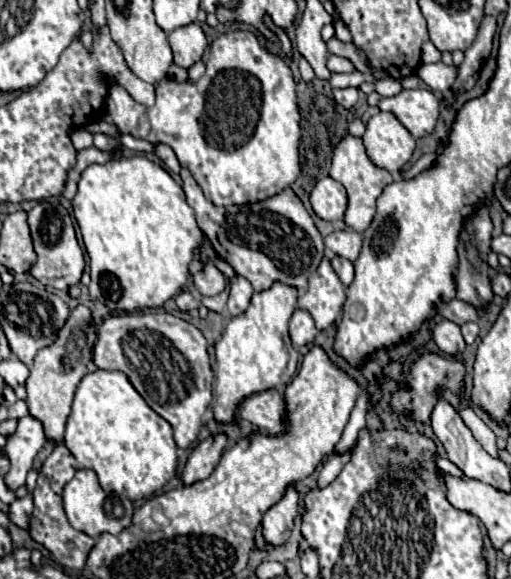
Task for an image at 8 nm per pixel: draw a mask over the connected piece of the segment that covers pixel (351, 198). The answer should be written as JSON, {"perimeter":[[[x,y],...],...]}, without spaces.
{"perimeter":[[[346,135],[334,149],[334,155],[332,155],[332,165],[330,165],[330,177],[338,183],[344,185],[346,193],[348,193],[348,209],[344,213],[344,223],[346,227],[354,229],[356,233],[362,233],[370,221],[374,219],[374,211],[376,211],[376,199],[378,195],[382,193],[382,189],[386,185],[390,185],[394,179],[392,175],[382,169],[382,167],[376,167],[370,157],[366,155],[366,147],[362,143],[362,139],[358,137],[352,137],[352,135]]]}

